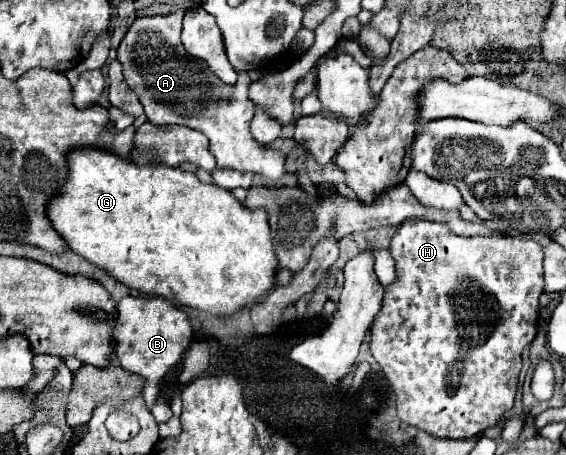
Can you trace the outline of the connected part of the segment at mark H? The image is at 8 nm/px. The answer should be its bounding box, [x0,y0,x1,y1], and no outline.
[370,219,544,437]

